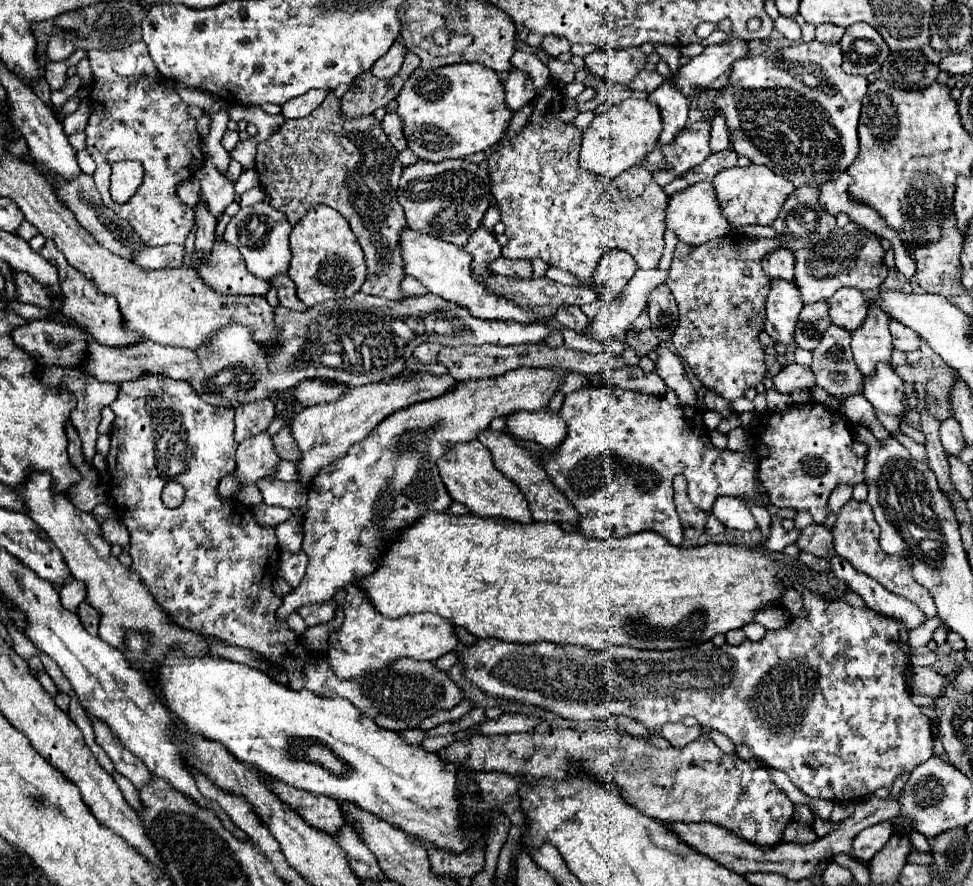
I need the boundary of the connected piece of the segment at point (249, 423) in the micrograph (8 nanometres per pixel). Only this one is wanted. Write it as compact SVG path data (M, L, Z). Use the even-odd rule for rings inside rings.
M272 400L242 404L236 408L234 414L234 438L236 442L244 442L248 436L256 436L268 428L274 418L274 404Z

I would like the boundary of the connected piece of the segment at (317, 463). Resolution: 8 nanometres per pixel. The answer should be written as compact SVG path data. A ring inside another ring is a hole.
M428 372L422 374L412 374L408 378L398 378L390 382L376 382L360 388L352 388L348 394L344 394L340 400L330 402L330 404L318 404L304 408L302 412L294 414L290 428L296 446L300 448L300 460L296 460L296 472L298 472L298 482L302 486L308 486L316 474L320 474L322 468L328 464L340 460L348 448L360 440L364 440L386 416L408 408L416 402L432 400L446 390L450 390L456 384L456 380L448 374L444 376L434 376Z

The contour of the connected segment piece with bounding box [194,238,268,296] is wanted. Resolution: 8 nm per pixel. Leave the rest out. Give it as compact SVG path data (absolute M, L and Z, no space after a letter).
M224 238L214 240L212 250L202 254L200 264L194 270L200 280L220 294L266 296L268 290L268 284L246 270L242 254L232 244L226 244Z

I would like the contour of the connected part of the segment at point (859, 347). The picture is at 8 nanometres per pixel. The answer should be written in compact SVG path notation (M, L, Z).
M870 308L864 324L852 332L852 352L856 366L864 378L876 374L878 362L890 362L894 350L888 330L888 314L880 308Z

